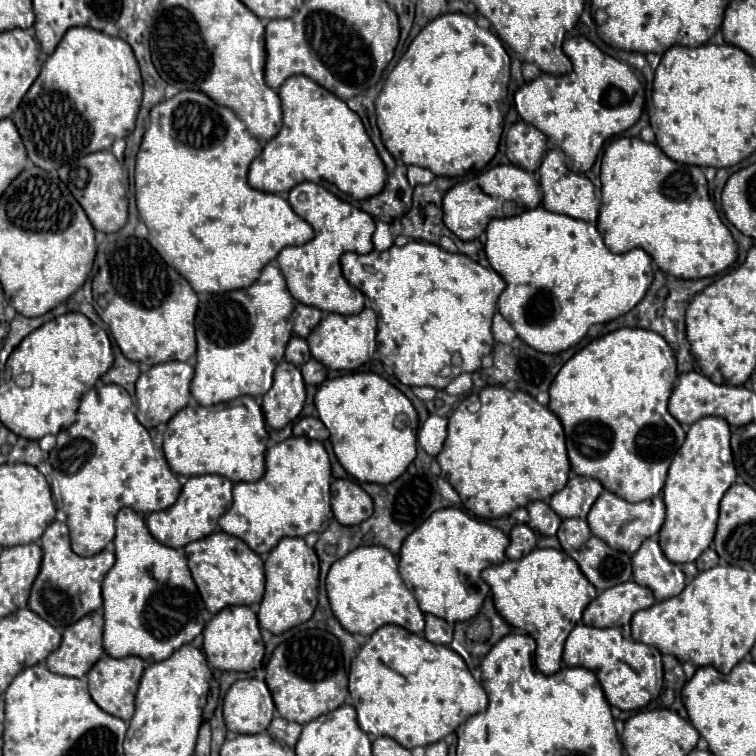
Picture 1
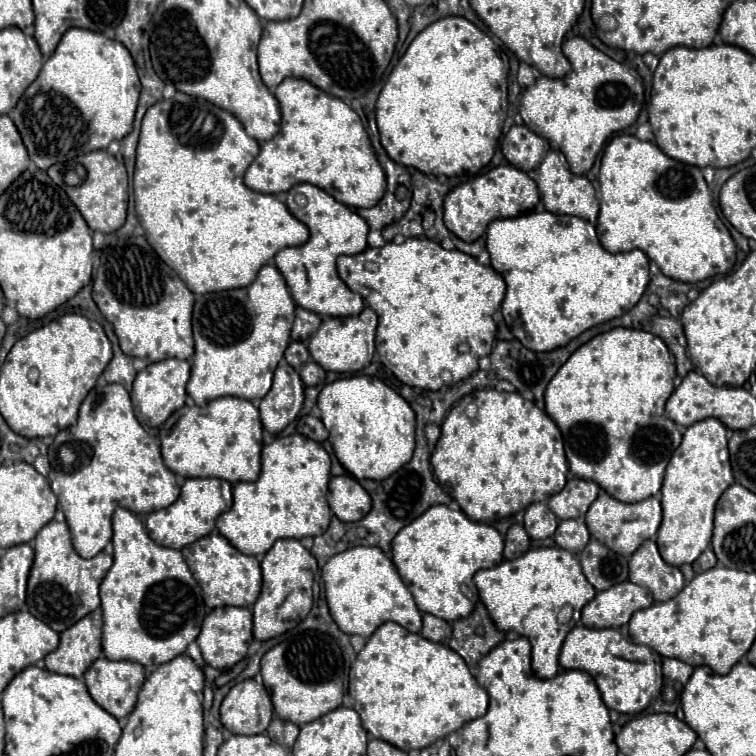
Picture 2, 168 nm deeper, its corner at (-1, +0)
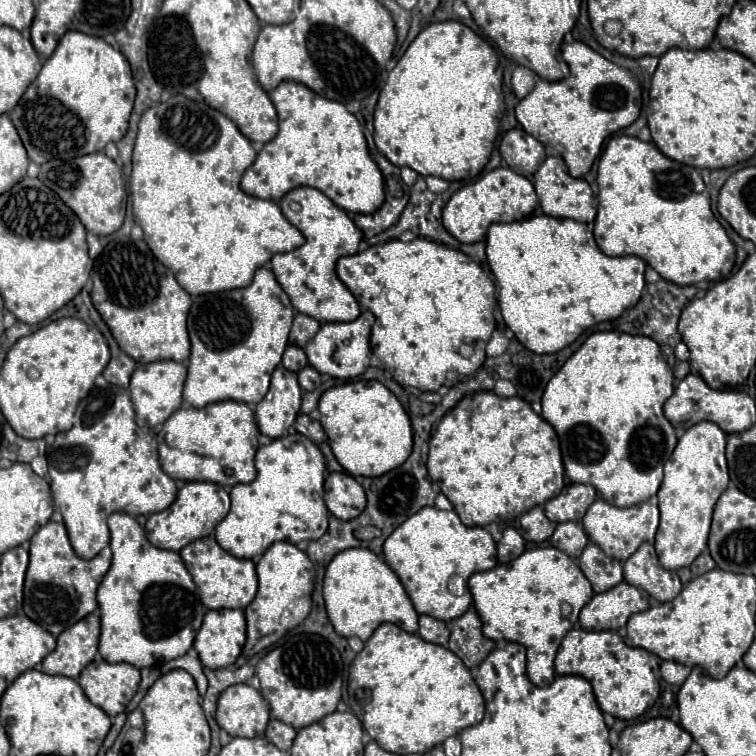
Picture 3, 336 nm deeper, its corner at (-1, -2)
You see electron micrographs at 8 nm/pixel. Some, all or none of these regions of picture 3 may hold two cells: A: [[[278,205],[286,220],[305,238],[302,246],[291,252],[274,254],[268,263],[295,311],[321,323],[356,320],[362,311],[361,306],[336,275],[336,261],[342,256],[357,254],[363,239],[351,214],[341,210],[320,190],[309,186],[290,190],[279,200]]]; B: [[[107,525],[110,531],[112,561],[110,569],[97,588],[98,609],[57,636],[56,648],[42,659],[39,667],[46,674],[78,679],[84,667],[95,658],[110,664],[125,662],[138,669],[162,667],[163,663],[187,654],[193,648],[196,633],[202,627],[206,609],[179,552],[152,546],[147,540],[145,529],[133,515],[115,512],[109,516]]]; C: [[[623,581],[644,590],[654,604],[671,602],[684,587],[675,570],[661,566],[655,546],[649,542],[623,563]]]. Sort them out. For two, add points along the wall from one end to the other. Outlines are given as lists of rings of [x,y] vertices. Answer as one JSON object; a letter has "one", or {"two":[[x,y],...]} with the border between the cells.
{"A":"one","B":{"two":[[98,608],[100,623],[97,646],[98,657]]},"C":"one"}

